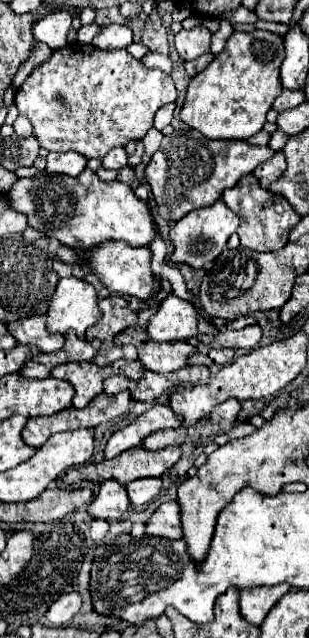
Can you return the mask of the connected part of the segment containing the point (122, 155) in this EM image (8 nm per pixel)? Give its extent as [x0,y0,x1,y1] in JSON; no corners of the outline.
[103,147,127,169]

